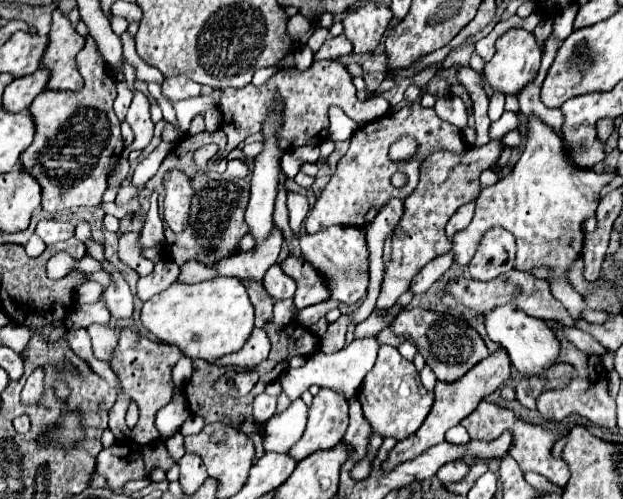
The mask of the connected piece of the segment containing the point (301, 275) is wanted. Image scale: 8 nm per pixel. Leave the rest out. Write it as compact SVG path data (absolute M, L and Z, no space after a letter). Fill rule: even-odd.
M288 257L282 263L282 269L296 281L296 293L294 293L294 305L298 309L304 309L308 305L316 305L324 299L330 297L324 279L318 275L318 271L304 259L296 259L296 257Z

